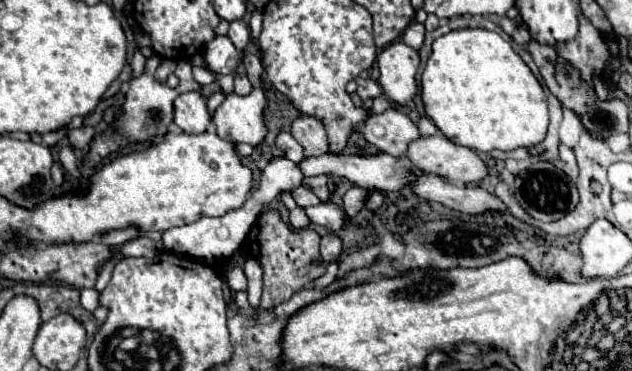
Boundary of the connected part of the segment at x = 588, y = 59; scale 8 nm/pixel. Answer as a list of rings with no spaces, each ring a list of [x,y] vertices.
[[[580,16],[580,30],[576,38],[564,44],[556,44],[556,50],[564,60],[576,66],[582,78],[588,82],[592,82],[594,74],[602,74],[610,56],[606,38],[584,16]]]

